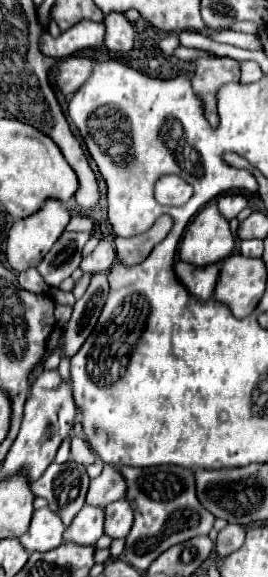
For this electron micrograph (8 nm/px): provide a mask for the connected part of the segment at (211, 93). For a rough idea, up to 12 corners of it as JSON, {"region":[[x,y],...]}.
{"region":[[227,56],[195,60],[191,84],[216,128],[219,86],[239,82],[239,62]]}

